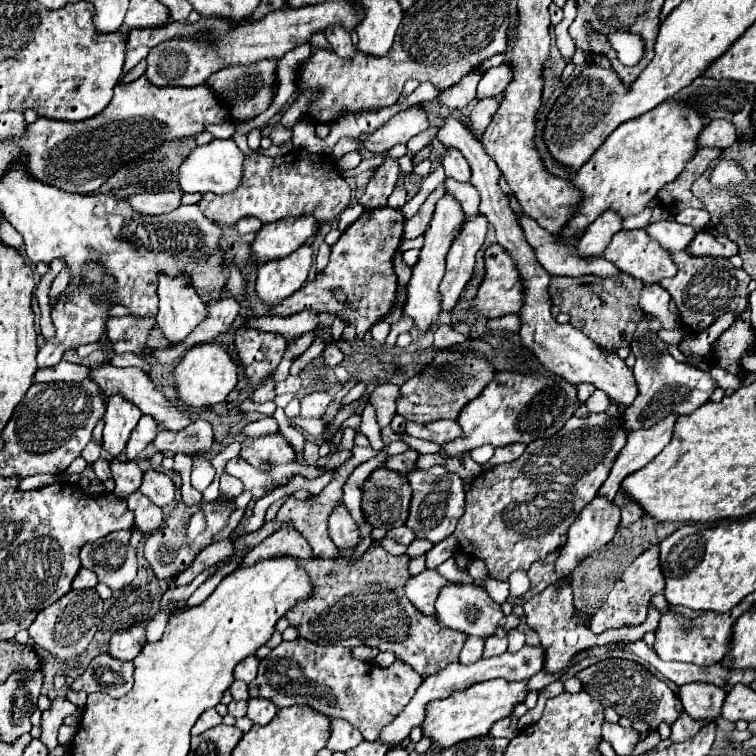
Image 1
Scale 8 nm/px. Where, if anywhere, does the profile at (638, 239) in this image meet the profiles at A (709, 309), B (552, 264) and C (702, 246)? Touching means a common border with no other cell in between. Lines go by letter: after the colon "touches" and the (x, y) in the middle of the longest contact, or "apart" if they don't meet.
A: touches (674, 267)
B: touches (612, 263)
C: apart

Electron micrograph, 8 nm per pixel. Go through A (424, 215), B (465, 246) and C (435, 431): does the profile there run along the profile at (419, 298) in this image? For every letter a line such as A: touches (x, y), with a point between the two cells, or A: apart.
A: touches (432, 214)
B: touches (445, 262)
C: apart

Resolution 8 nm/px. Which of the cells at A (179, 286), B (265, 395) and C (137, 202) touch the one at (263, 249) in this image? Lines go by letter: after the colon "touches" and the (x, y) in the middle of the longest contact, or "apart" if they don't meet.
A: apart
B: apart
C: apart

